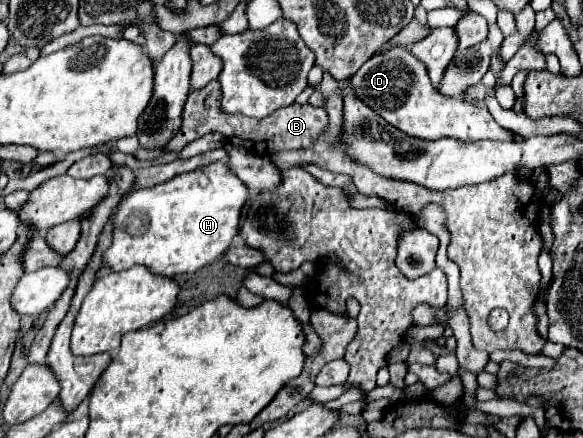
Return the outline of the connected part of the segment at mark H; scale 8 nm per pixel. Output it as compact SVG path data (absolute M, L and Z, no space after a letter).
M213 162L199 170L179 174L151 188L137 188L129 192L127 198L121 200L117 206L113 218L111 246L101 254L103 264L107 264L113 272L121 272L131 268L133 264L139 264L147 266L151 274L169 278L177 274L195 272L219 260L231 246L231 240L239 230L239 214L245 200L247 200L247 186L223 162Z

